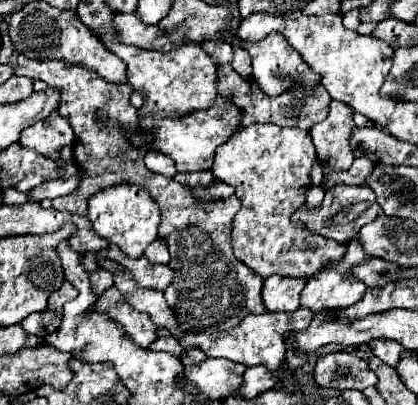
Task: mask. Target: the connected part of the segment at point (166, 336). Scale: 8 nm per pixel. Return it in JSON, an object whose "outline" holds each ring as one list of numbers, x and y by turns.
{"outline":[[158,328,158,338,150,344,150,350,168,352,168,354,174,354,174,356,184,356,184,354,192,352,194,348,184,348,166,328]]}

